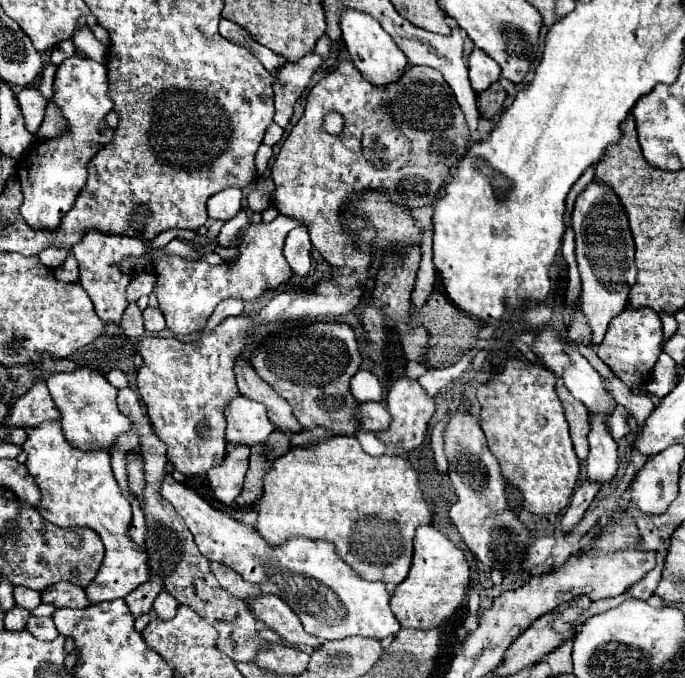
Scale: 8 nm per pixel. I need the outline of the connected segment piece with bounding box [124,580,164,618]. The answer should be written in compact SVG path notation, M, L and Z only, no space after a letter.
M148 580L142 586L138 586L136 590L132 590L124 600L132 612L134 618L148 614L148 610L152 610L152 604L156 600L156 596L160 594L160 590L164 588L162 580Z

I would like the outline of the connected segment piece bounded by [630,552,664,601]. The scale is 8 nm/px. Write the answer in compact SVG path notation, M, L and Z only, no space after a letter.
M658 552L658 554L656 554L656 568L650 570L642 580L638 581L632 588L630 588L632 594L634 594L636 598L640 598L640 600L648 600L650 596L654 594L658 582L660 582L662 568L664 568L664 556Z

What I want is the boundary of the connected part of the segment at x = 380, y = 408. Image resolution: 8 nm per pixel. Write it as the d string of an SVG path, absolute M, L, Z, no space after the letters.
M364 402L360 404L360 424L370 432L384 432L388 430L392 416L384 404L378 402Z

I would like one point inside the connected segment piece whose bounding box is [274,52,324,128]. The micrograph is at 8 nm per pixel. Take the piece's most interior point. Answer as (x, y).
(290, 84)

